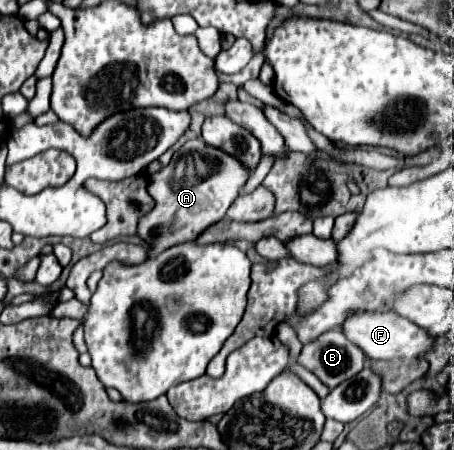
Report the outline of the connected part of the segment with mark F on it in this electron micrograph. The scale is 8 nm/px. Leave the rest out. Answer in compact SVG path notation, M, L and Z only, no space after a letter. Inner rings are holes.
M364 310L364 312L352 312L350 318L342 324L344 336L354 342L366 356L378 358L378 360L390 360L390 358L412 358L412 356L424 356L424 352L432 346L432 336L426 334L422 328L410 324L406 318L390 312L390 310Z

